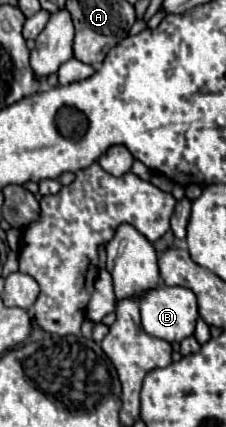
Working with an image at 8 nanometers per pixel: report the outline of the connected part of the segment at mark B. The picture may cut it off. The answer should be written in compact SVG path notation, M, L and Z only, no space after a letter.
M156 286L152 290L142 292L140 296L140 314L142 328L154 336L168 342L180 342L186 336L194 334L194 326L198 320L198 304L192 290L182 286Z

